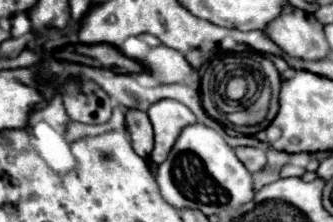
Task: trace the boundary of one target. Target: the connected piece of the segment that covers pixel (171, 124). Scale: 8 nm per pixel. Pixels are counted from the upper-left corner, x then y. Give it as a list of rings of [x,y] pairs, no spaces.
[[[159,100],[159,102],[151,104],[151,108],[147,110],[147,116],[155,130],[155,148],[149,156],[149,160],[153,162],[151,174],[155,176],[157,166],[167,158],[167,152],[175,144],[179,132],[187,124],[197,122],[197,118],[187,106],[183,106],[177,100]]]

